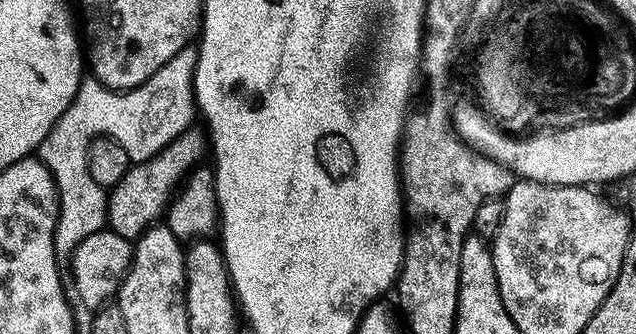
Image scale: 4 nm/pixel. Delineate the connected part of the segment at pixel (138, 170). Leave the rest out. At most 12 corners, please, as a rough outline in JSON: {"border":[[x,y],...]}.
{"border":[[194,129],[109,188],[109,230],[134,241],[199,162]]}

